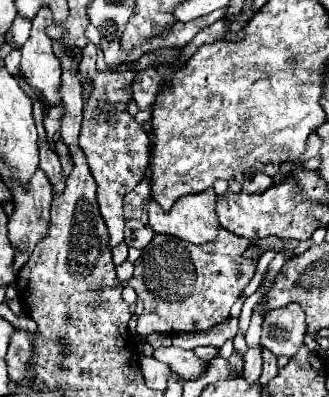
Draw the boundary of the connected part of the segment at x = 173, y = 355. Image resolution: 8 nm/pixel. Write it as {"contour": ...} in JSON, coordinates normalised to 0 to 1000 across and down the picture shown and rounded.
{"contour":[[[483,874],[465,884],[465,894],[477,909],[514,919],[532,940],[544,940],[562,960],[593,960],[611,950],[611,940],[623,940],[623,929],[635,924],[635,909],[605,909],[599,894],[587,884],[550,879],[550,874]]]}

